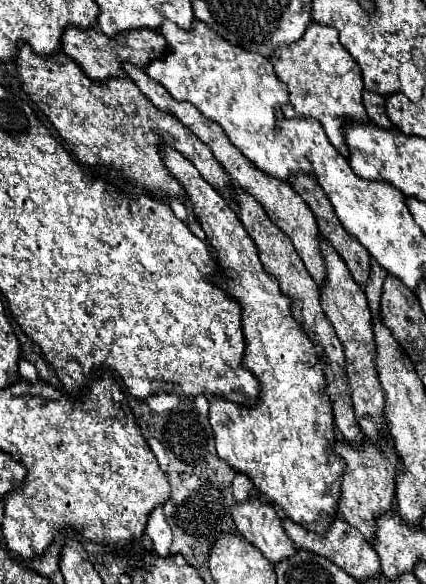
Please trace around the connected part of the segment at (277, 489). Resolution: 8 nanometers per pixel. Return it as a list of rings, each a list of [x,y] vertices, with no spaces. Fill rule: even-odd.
[[[163,146],[161,160],[165,162],[171,176],[175,176],[179,184],[185,188],[193,212],[203,232],[207,234],[209,244],[217,254],[217,266],[221,268],[223,274],[221,276],[215,274],[211,280],[217,286],[223,286],[225,292],[229,292],[229,296],[235,298],[241,306],[243,332],[245,332],[243,364],[255,374],[261,390],[255,406],[241,406],[235,402],[227,402],[225,398],[219,396],[209,400],[209,422],[213,428],[217,454],[219,458],[229,462],[237,472],[245,472],[253,480],[255,488],[271,504],[277,504],[285,516],[289,516],[291,520],[295,520],[297,524],[301,524],[311,532],[323,534],[331,522],[331,516],[335,516],[337,512],[339,484],[345,470],[345,462],[331,450],[331,442],[335,440],[335,428],[333,428],[331,400],[325,392],[323,366],[319,364],[319,354],[323,350],[319,348],[319,344],[315,344],[309,336],[303,334],[303,328],[291,316],[291,300],[287,300],[287,296],[281,294],[279,282],[263,270],[255,242],[249,238],[241,220],[237,218],[233,208],[225,202],[225,198],[209,182],[205,182],[205,178],[197,172],[197,168],[175,148]]]

